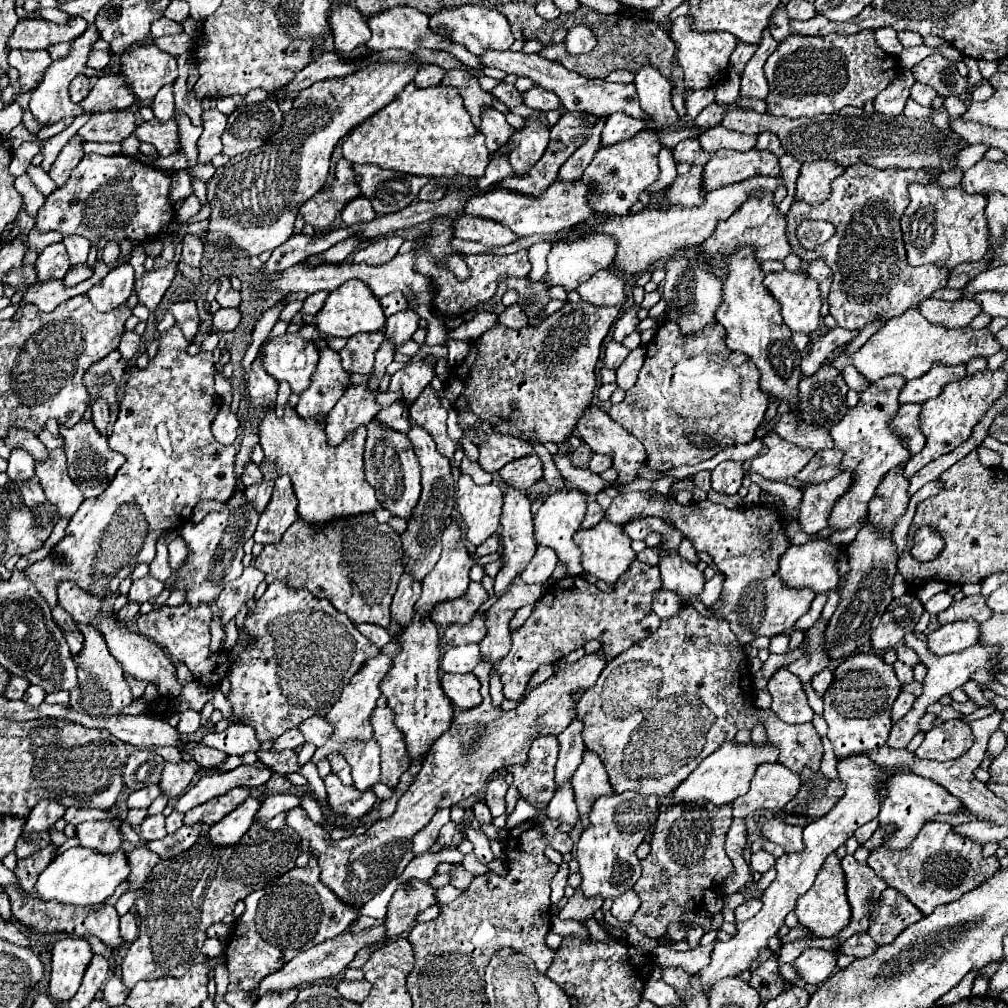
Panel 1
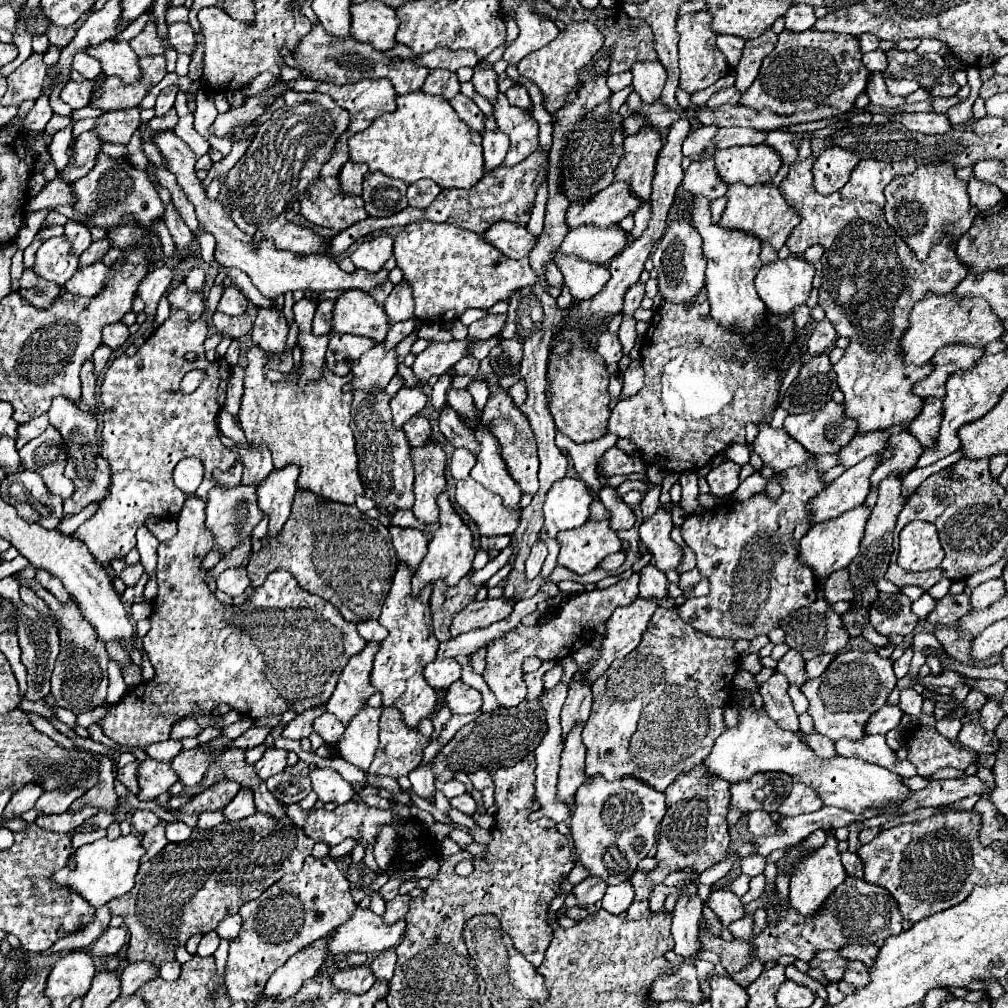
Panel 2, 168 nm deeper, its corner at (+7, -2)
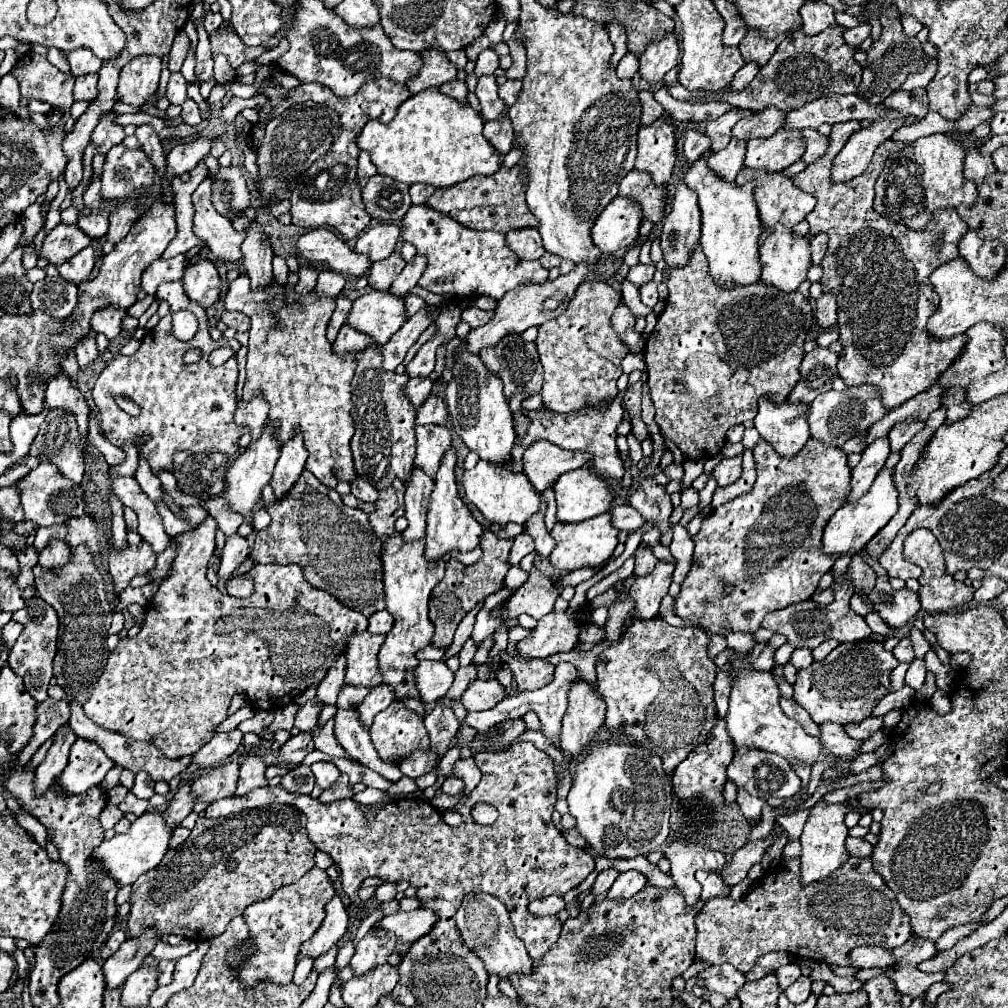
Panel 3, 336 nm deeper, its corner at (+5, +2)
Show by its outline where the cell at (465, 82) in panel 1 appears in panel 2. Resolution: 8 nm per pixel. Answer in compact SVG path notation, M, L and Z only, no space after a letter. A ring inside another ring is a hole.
M433 69L433 71L429 71L429 77L425 79L425 85L421 89L425 93L441 95L441 97L449 99L449 97L455 97L459 93L459 79L451 71Z

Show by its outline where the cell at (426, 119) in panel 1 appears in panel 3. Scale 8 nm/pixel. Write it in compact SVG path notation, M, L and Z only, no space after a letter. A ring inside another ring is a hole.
M431 87L411 95L391 123L383 125L379 119L371 119L357 137L357 147L371 155L379 173L401 183L451 187L473 175L489 175L499 169L499 153L481 131L483 119L471 105L461 105L437 87Z

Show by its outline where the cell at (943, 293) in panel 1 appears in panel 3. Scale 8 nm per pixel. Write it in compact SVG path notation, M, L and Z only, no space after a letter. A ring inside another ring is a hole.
M969 231L961 239L959 253L969 261L973 273L981 279L991 281L1005 269L1007 251L1003 249L1003 245L993 239L979 239L975 231Z

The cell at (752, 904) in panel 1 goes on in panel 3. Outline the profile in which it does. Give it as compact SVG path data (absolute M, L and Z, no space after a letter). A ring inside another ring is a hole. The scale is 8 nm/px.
M699 871L695 877L703 887L703 893L701 893L703 901L711 901L711 899L717 899L717 897L729 897L731 889L725 885L725 881L721 879L719 873L703 873L703 871Z

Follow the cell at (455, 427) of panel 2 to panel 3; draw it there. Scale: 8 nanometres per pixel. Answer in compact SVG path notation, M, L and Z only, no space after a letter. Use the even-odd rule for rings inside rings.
M431 395L417 411L417 425L447 425L449 413L441 397Z

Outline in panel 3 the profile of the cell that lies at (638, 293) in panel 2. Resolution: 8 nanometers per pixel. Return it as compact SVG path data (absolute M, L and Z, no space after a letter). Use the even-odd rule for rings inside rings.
M637 263L633 267L629 267L629 273L627 273L627 281L631 281L633 285L645 285L647 281L651 281L655 275L655 265L643 265L643 263Z

